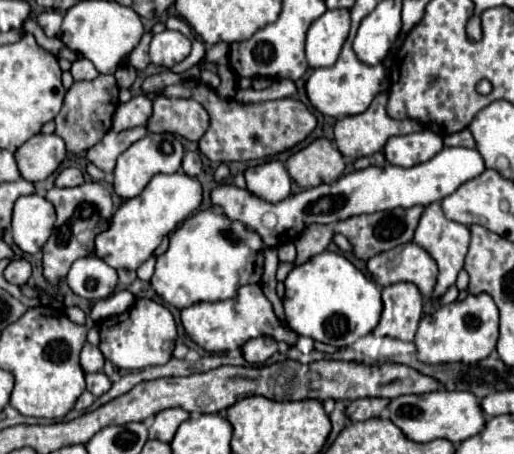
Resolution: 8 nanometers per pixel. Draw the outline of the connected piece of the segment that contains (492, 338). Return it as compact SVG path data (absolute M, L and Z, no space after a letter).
M468 294L464 300L456 300L452 304L440 306L434 314L428 314L420 320L414 344L418 348L416 356L426 364L440 362L480 362L490 356L498 342L498 308L488 294L472 296Z

